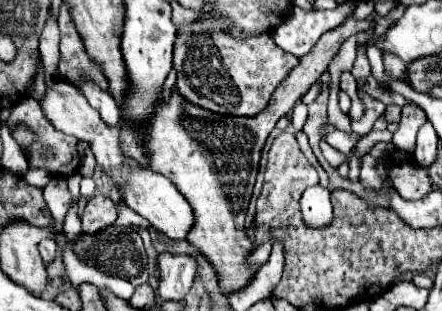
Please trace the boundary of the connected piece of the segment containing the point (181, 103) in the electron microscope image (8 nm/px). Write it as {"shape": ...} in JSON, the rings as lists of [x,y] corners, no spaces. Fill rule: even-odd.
{"shape":[[[351,16],[351,20],[335,28],[335,32],[323,34],[319,42],[311,48],[311,52],[299,58],[299,64],[279,84],[279,88],[271,96],[271,104],[267,104],[267,108],[259,112],[259,116],[219,116],[187,104],[175,90],[169,104],[161,102],[155,108],[155,114],[147,126],[145,140],[151,158],[151,170],[167,176],[193,206],[195,228],[191,228],[187,242],[191,242],[191,246],[195,246],[215,268],[221,292],[231,294],[245,288],[259,270],[259,266],[247,262],[253,252],[253,242],[247,236],[243,222],[259,168],[261,148],[269,132],[275,128],[277,120],[285,116],[297,100],[301,100],[311,84],[319,80],[333,56],[339,52],[341,44],[351,34],[365,32],[371,26],[373,22],[359,22]]]}

